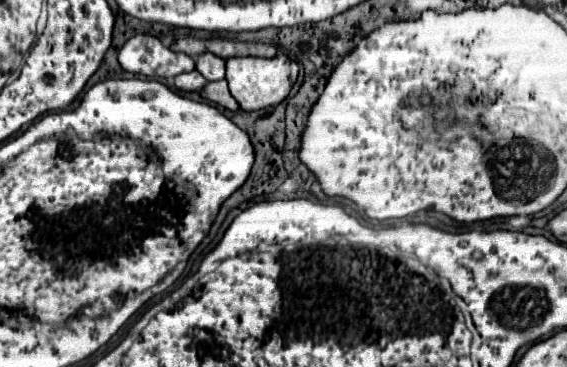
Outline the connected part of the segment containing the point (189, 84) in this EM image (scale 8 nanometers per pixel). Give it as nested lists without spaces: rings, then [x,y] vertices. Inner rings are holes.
[[[187,72],[187,74],[179,74],[175,78],[175,86],[181,90],[181,92],[201,92],[201,88],[205,88],[207,80],[197,72]]]

